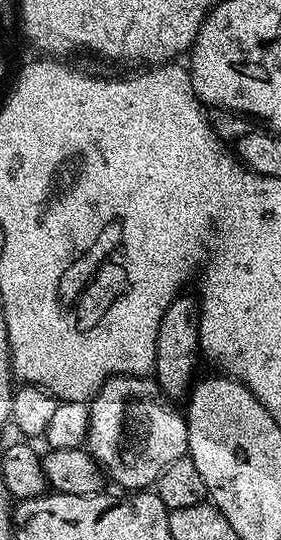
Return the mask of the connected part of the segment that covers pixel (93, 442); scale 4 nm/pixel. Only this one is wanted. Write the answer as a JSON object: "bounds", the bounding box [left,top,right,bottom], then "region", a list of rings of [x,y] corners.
{"bounds":[85,376,189,490],"region":[[[112,376],[110,380],[93,395],[92,400],[88,401],[91,422],[89,423],[89,433],[85,439],[87,450],[92,454],[93,461],[97,464],[97,467],[101,469],[102,473],[104,473],[108,479],[110,476],[110,478],[121,487],[121,490],[152,489],[163,474],[163,470],[167,470],[167,466],[171,466],[171,462],[176,462],[178,458],[183,458],[187,455],[189,450],[189,435],[187,434],[185,413],[180,407],[177,409],[173,404],[176,403],[165,395],[165,391],[158,386],[156,379],[150,378],[149,376]]]}

